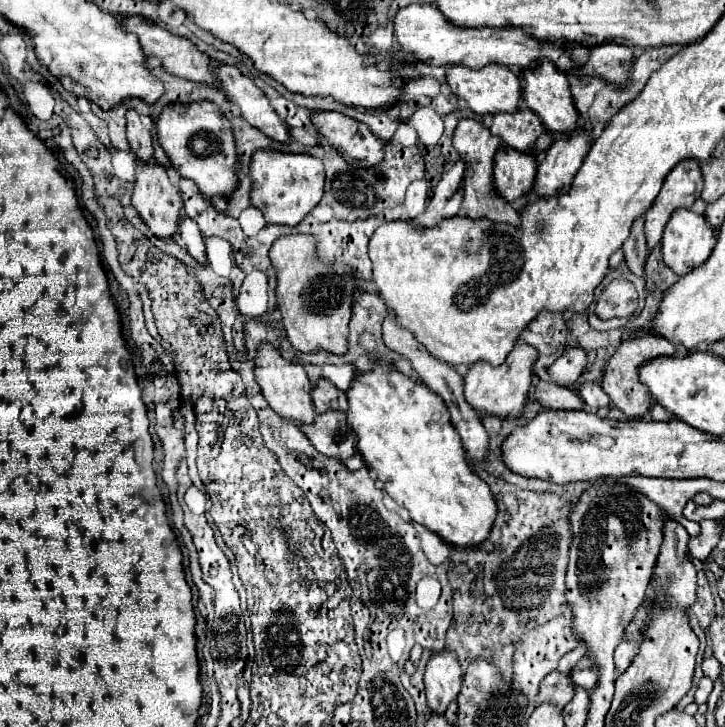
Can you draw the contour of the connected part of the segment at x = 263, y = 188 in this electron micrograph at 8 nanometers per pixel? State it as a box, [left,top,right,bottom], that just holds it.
[251,149,325,227]

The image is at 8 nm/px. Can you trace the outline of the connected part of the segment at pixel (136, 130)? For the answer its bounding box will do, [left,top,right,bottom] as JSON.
[127,111,153,163]

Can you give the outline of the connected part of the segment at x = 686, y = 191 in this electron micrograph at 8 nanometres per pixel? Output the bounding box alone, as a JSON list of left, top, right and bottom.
[645,161,703,253]

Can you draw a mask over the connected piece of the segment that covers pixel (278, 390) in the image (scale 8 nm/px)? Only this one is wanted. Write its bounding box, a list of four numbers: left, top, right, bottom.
[255,343,315,425]

